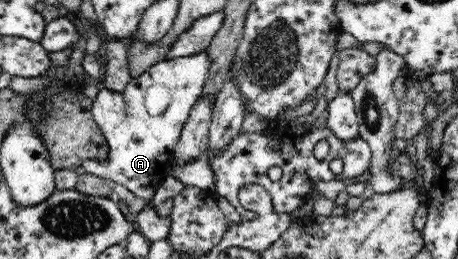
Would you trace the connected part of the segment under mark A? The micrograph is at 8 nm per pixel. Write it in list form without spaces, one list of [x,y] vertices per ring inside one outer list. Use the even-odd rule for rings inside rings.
[[[202,50],[193,54],[190,54],[186,57],[174,58],[170,60],[162,60],[161,62],[155,63],[153,66],[148,67],[146,71],[143,71],[139,76],[132,77],[130,83],[127,84],[126,89],[121,92],[115,92],[108,88],[103,88],[99,91],[97,98],[92,103],[92,115],[94,121],[98,124],[98,127],[101,129],[101,132],[104,134],[106,139],[106,144],[108,145],[108,155],[104,160],[94,160],[94,161],[85,161],[81,166],[86,170],[85,174],[91,174],[102,179],[110,180],[114,185],[122,185],[125,189],[128,189],[133,195],[136,195],[140,198],[149,200],[156,189],[160,187],[164,181],[164,178],[170,175],[172,163],[174,163],[175,152],[174,149],[179,143],[182,128],[185,126],[186,119],[189,116],[190,110],[192,109],[193,103],[202,96],[204,92],[204,85],[208,79],[208,73],[210,71],[210,63],[212,63],[212,58],[208,56],[207,50]]]

